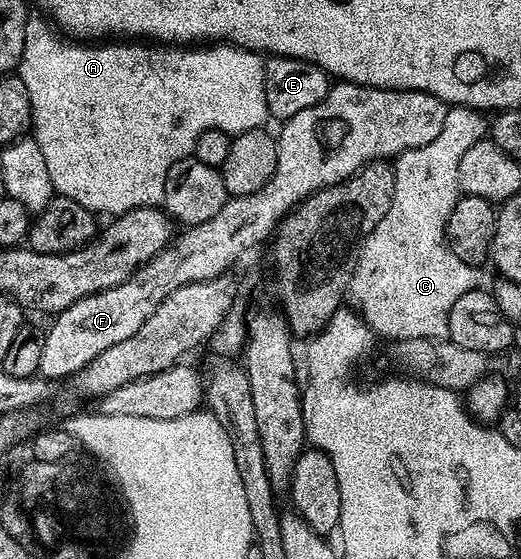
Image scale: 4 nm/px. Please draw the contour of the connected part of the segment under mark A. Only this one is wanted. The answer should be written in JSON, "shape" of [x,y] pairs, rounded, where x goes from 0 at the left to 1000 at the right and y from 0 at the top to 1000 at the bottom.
{"shape":[[[54,34],[48,47],[48,89],[33,132],[40,147],[48,147],[48,161],[56,161],[63,249],[71,254],[71,261],[79,261],[79,275],[86,275],[86,297],[94,297],[94,318],[107,345],[134,358],[146,358],[173,379],[226,383],[257,372],[296,372],[311,367],[317,318],[324,304],[340,290],[361,284],[372,274],[374,250],[386,240],[393,240],[393,233],[424,233],[445,240],[484,236],[488,229],[505,229],[511,215],[516,215],[505,123],[509,107],[499,95],[486,93],[478,86],[457,86],[453,79],[441,75],[405,75],[395,82],[290,82],[298,86],[280,86],[274,81],[280,77],[274,75],[221,75],[228,79],[138,75],[115,63],[88,34],[83,36]]]}

